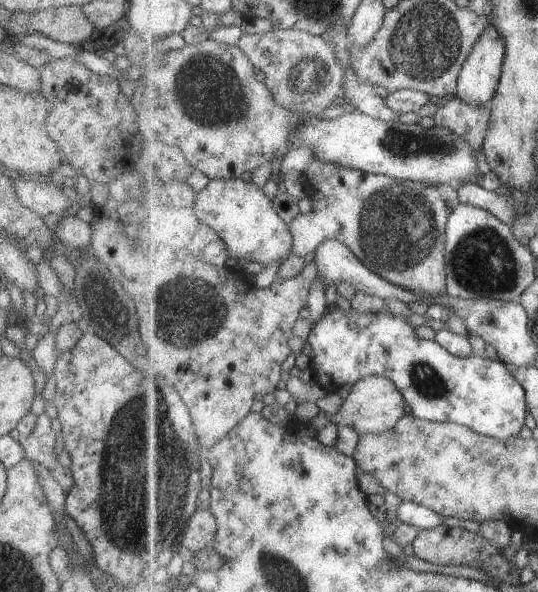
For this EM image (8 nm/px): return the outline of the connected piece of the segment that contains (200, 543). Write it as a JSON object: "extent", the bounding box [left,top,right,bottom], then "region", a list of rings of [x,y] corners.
{"extent":[180,509,218,558],"region":[[[198,509],[195,511],[180,541],[180,544],[190,550],[188,558],[191,558],[192,552],[200,551],[213,545],[216,530],[218,530],[218,520],[210,510]]]}

